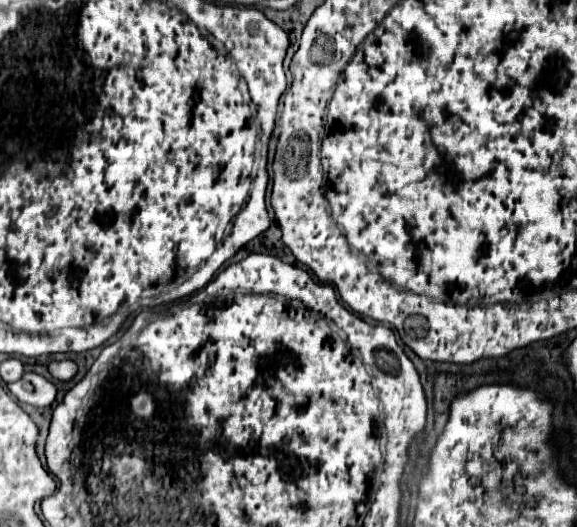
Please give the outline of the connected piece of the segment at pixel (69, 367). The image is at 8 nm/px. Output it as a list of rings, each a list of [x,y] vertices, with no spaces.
[[[70,359],[52,361],[52,363],[48,365],[48,369],[50,369],[50,375],[52,375],[54,379],[58,379],[58,381],[70,381],[70,379],[76,375],[76,371],[78,371],[76,363],[70,361]]]

